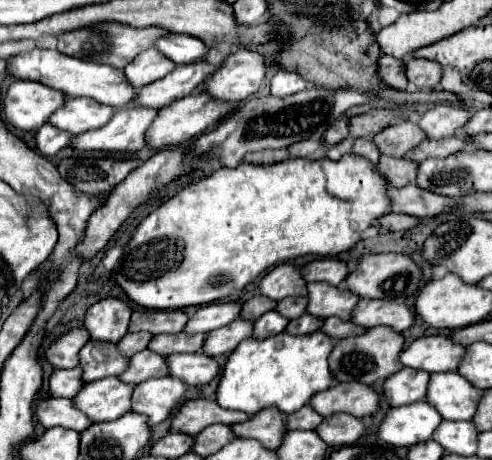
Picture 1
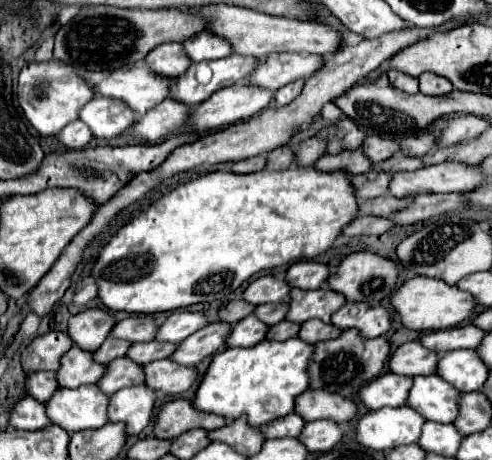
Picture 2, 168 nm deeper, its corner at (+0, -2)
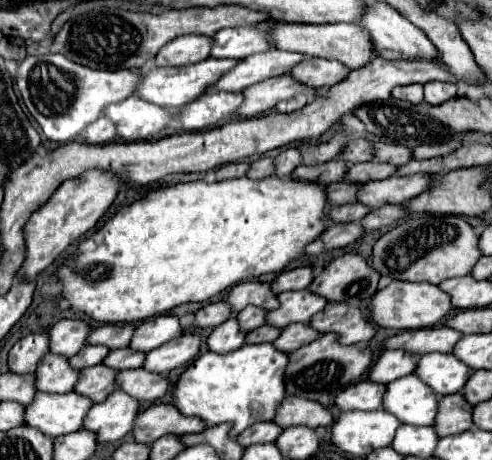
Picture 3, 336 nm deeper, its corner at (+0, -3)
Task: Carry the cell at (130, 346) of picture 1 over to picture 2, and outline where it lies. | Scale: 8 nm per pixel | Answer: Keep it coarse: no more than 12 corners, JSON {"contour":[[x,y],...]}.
{"contour":[[107,337],[103,347],[93,353],[97,363],[123,357],[131,343]]}

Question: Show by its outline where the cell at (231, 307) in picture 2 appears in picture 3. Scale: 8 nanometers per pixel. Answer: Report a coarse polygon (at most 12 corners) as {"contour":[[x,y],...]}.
{"contour":[[215,302],[195,314],[193,326],[215,328],[233,316],[227,302]]}

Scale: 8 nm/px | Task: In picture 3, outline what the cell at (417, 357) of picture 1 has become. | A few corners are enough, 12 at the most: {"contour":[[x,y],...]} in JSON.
{"contour":[[385,350],[369,380],[389,384],[413,374],[419,356]]}

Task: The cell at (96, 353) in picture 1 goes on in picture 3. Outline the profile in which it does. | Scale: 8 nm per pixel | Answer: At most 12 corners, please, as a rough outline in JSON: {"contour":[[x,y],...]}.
{"contour":[[47,354],[37,368],[37,388],[71,392],[79,370],[67,356]]}

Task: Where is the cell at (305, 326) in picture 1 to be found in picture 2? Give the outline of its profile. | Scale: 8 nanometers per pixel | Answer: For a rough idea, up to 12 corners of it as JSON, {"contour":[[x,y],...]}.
{"contour":[[279,321],[267,331],[267,339],[285,341],[297,337],[299,327],[291,321]]}

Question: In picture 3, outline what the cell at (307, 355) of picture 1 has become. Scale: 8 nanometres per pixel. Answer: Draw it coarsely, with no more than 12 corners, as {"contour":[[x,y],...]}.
{"contour":[[273,344],[201,354],[173,398],[239,436],[271,422],[289,354]]}

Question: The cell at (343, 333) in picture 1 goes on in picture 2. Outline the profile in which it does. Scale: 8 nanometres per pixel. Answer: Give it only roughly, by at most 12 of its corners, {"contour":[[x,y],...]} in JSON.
{"contour":[[319,319],[305,321],[299,329],[299,339],[319,343],[335,339],[341,329],[325,325]]}

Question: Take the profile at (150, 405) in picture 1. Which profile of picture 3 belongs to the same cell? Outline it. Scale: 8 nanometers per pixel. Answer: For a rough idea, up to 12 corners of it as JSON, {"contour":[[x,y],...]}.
{"contour":[[115,390],[91,408],[85,428],[99,442],[133,430],[139,400]]}

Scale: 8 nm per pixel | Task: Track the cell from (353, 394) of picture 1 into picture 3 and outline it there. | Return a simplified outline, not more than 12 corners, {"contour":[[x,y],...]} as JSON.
{"contour":[[285,396],[273,422],[331,426],[333,414],[315,400]]}

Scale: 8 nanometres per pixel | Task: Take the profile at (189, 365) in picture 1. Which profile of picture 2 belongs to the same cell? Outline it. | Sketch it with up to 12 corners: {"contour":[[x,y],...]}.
{"contour":[[171,359],[147,363],[145,385],[165,395],[187,391],[197,375]]}

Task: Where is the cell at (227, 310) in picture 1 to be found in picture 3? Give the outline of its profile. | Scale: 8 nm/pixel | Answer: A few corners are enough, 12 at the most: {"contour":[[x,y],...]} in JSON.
{"contour":[[155,316],[135,328],[129,346],[151,352],[183,334],[177,316]]}

